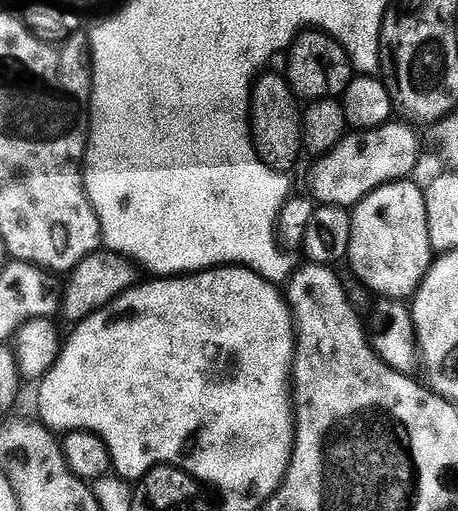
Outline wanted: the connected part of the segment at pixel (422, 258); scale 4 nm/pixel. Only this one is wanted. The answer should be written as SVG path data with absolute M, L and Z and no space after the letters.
M405 178L384 184L351 209L352 233L347 263L356 276L380 296L392 302L404 302L415 297L424 275L434 263L434 253L428 223L424 188Z

